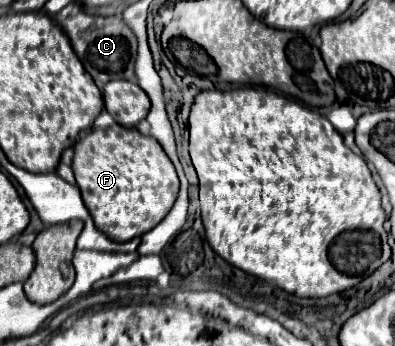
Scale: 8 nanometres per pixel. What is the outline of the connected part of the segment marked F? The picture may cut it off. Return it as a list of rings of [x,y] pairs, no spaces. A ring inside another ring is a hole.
[[[120,124],[104,130],[94,128],[78,140],[72,170],[96,228],[114,242],[128,242],[152,230],[170,212],[178,192],[176,170],[160,144],[152,136]]]

